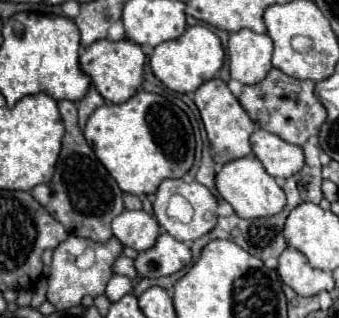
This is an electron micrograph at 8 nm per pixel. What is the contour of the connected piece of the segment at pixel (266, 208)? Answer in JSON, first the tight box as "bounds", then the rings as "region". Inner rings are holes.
{"bounds":[216,155,286,219],"region":[[[254,155],[226,163],[220,169],[220,173],[216,175],[216,189],[234,207],[236,215],[240,215],[244,219],[272,217],[276,213],[280,213],[286,205],[286,195],[284,195],[282,187],[276,183],[276,179],[272,175],[266,173],[264,165]]]}

